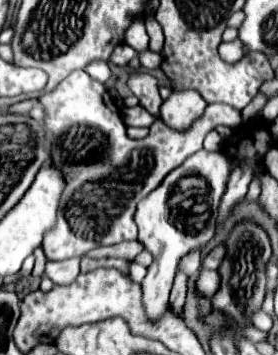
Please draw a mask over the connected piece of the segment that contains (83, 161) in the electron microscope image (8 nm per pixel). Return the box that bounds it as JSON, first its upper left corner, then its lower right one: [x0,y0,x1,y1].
[41,71,243,261]

